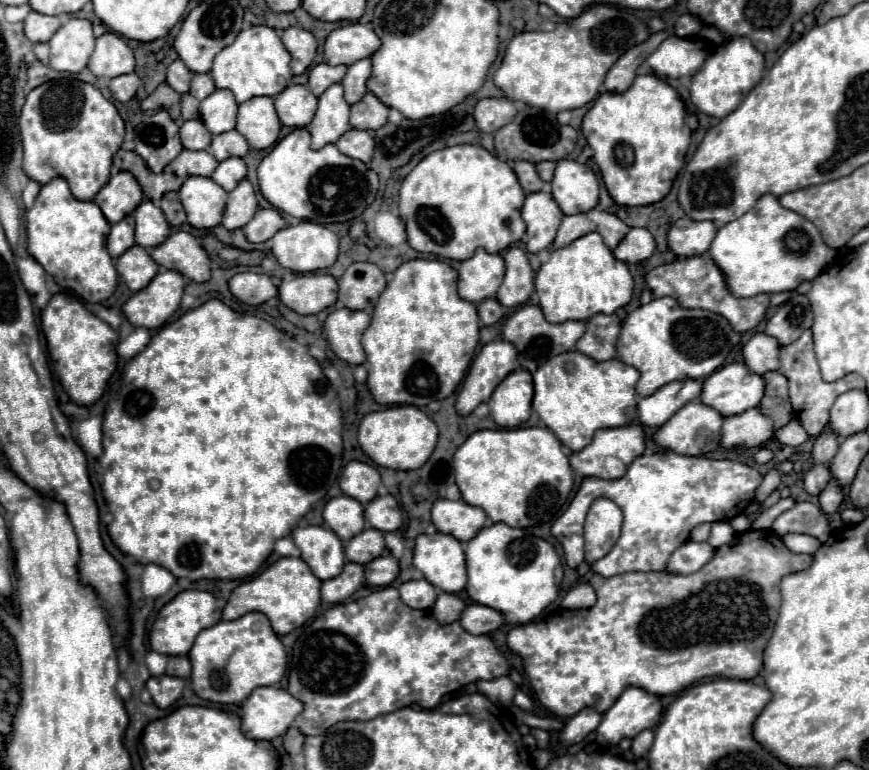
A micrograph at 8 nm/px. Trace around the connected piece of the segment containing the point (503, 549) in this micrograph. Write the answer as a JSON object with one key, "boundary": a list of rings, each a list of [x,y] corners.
{"boundary":[[[505,524],[483,528],[473,540],[463,544],[467,556],[467,596],[473,602],[501,610],[509,624],[527,624],[547,610],[558,596],[564,570],[555,548],[525,530]]]}

